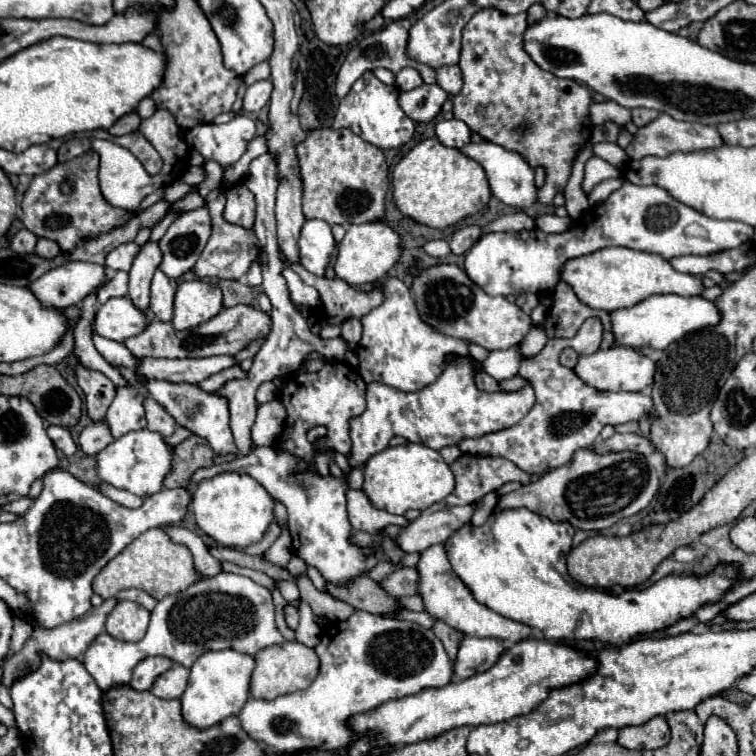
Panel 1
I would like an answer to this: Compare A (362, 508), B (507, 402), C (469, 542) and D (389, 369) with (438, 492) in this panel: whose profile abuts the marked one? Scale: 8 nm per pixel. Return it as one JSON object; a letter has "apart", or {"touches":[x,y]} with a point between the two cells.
{"A":{"touches":[379,508]},"B":{"touches":[423,444]},"C":"apart","D":"apart"}

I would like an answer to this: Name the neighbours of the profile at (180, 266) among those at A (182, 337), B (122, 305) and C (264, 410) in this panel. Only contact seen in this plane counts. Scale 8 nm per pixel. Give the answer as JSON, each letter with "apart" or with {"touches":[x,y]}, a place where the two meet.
{"A":"apart","B":"apart","C":"apart"}

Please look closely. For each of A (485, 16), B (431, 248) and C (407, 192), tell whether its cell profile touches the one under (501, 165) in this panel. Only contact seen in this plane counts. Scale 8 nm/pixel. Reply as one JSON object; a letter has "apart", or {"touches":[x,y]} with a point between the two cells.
{"A":{"touches":[511,150]},"B":"apart","C":{"touches":[482,168]}}

